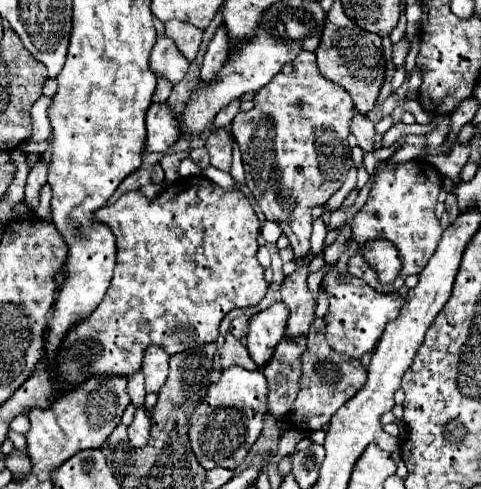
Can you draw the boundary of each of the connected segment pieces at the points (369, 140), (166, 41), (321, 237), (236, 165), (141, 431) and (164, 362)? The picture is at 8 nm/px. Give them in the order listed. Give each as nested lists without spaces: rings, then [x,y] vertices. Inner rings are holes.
[[[356,112],[356,118],[352,118],[352,126],[350,132],[358,138],[358,146],[366,152],[374,152],[374,124],[362,116],[360,112]]]
[[[160,34],[150,54],[152,72],[158,76],[166,76],[172,84],[178,84],[188,72],[188,66],[190,62],[184,58],[178,46],[174,46],[174,40],[166,34]]]
[[[320,218],[320,220],[314,222],[314,232],[312,232],[312,254],[314,256],[318,256],[322,252],[324,240],[326,240],[326,226],[324,226],[324,222]]]
[[[236,152],[236,156],[232,156],[232,170],[230,170],[232,178],[236,180],[238,186],[244,184],[244,166],[242,166],[242,160],[240,160],[240,152]]]
[[[144,408],[136,410],[134,422],[128,428],[128,438],[130,438],[130,444],[134,448],[142,448],[148,444],[148,440],[150,440],[150,418],[148,418]]]
[[[148,346],[144,352],[142,374],[146,378],[146,392],[158,392],[168,378],[168,354],[160,346]]]

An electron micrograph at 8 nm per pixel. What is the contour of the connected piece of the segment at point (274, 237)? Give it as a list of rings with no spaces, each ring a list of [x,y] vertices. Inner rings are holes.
[[[266,220],[261,229],[261,234],[267,242],[275,243],[283,232],[278,223]]]

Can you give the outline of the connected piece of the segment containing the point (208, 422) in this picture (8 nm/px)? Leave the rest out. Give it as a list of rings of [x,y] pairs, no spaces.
[[[232,366],[232,368],[226,368],[222,372],[218,382],[208,386],[206,396],[198,402],[194,414],[190,416],[190,426],[188,426],[188,438],[190,438],[192,452],[194,452],[196,460],[200,462],[200,466],[204,470],[212,470],[216,466],[236,470],[244,462],[250,446],[256,442],[256,438],[262,432],[264,414],[268,412],[268,402],[266,400],[268,400],[268,382],[266,382],[266,378],[260,370],[248,372],[240,366]]]

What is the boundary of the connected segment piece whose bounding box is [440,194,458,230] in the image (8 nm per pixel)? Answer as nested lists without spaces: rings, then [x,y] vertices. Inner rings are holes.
[[[448,194],[448,198],[446,198],[446,212],[444,212],[444,216],[440,218],[440,226],[442,226],[442,230],[446,230],[446,228],[456,220],[456,216],[458,216],[456,198],[452,198],[452,194]]]

